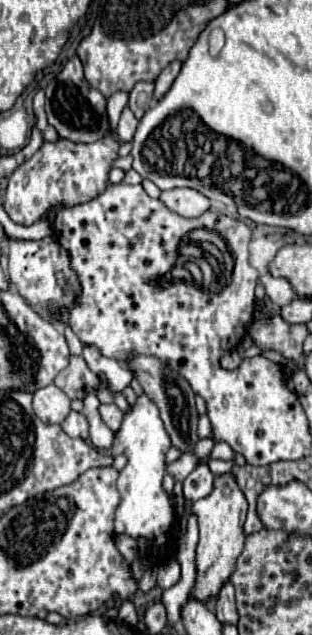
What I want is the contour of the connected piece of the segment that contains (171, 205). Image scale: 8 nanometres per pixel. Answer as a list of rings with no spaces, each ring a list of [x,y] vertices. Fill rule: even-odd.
[[[178,187],[178,189],[164,191],[160,195],[160,201],[170,211],[174,211],[182,217],[200,217],[210,207],[210,199],[206,195],[202,195],[200,191],[190,189],[190,187]]]

